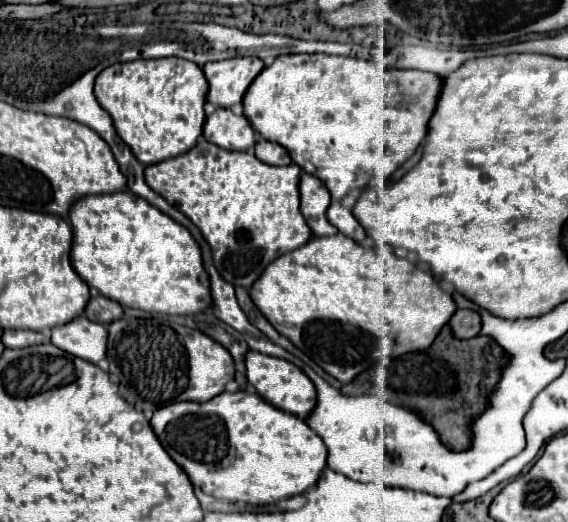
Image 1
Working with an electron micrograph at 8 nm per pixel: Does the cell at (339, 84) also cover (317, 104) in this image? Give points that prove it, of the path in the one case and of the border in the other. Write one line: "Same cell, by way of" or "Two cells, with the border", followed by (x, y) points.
Same cell, by way of (325, 98)

